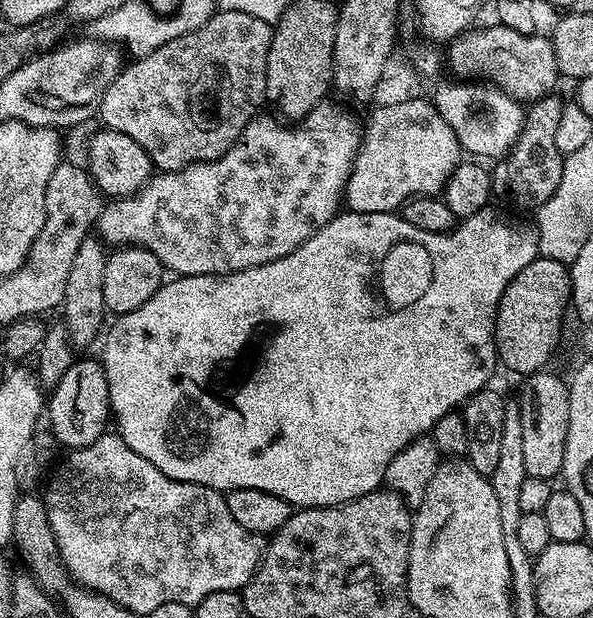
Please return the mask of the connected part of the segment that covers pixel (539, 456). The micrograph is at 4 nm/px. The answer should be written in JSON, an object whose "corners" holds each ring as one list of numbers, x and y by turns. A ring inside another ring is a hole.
{"corners":[[542,369,524,376,521,387,521,420,523,421,523,461,527,464,527,476,548,481,561,475,563,453,567,449,567,425,571,405,569,383]]}

